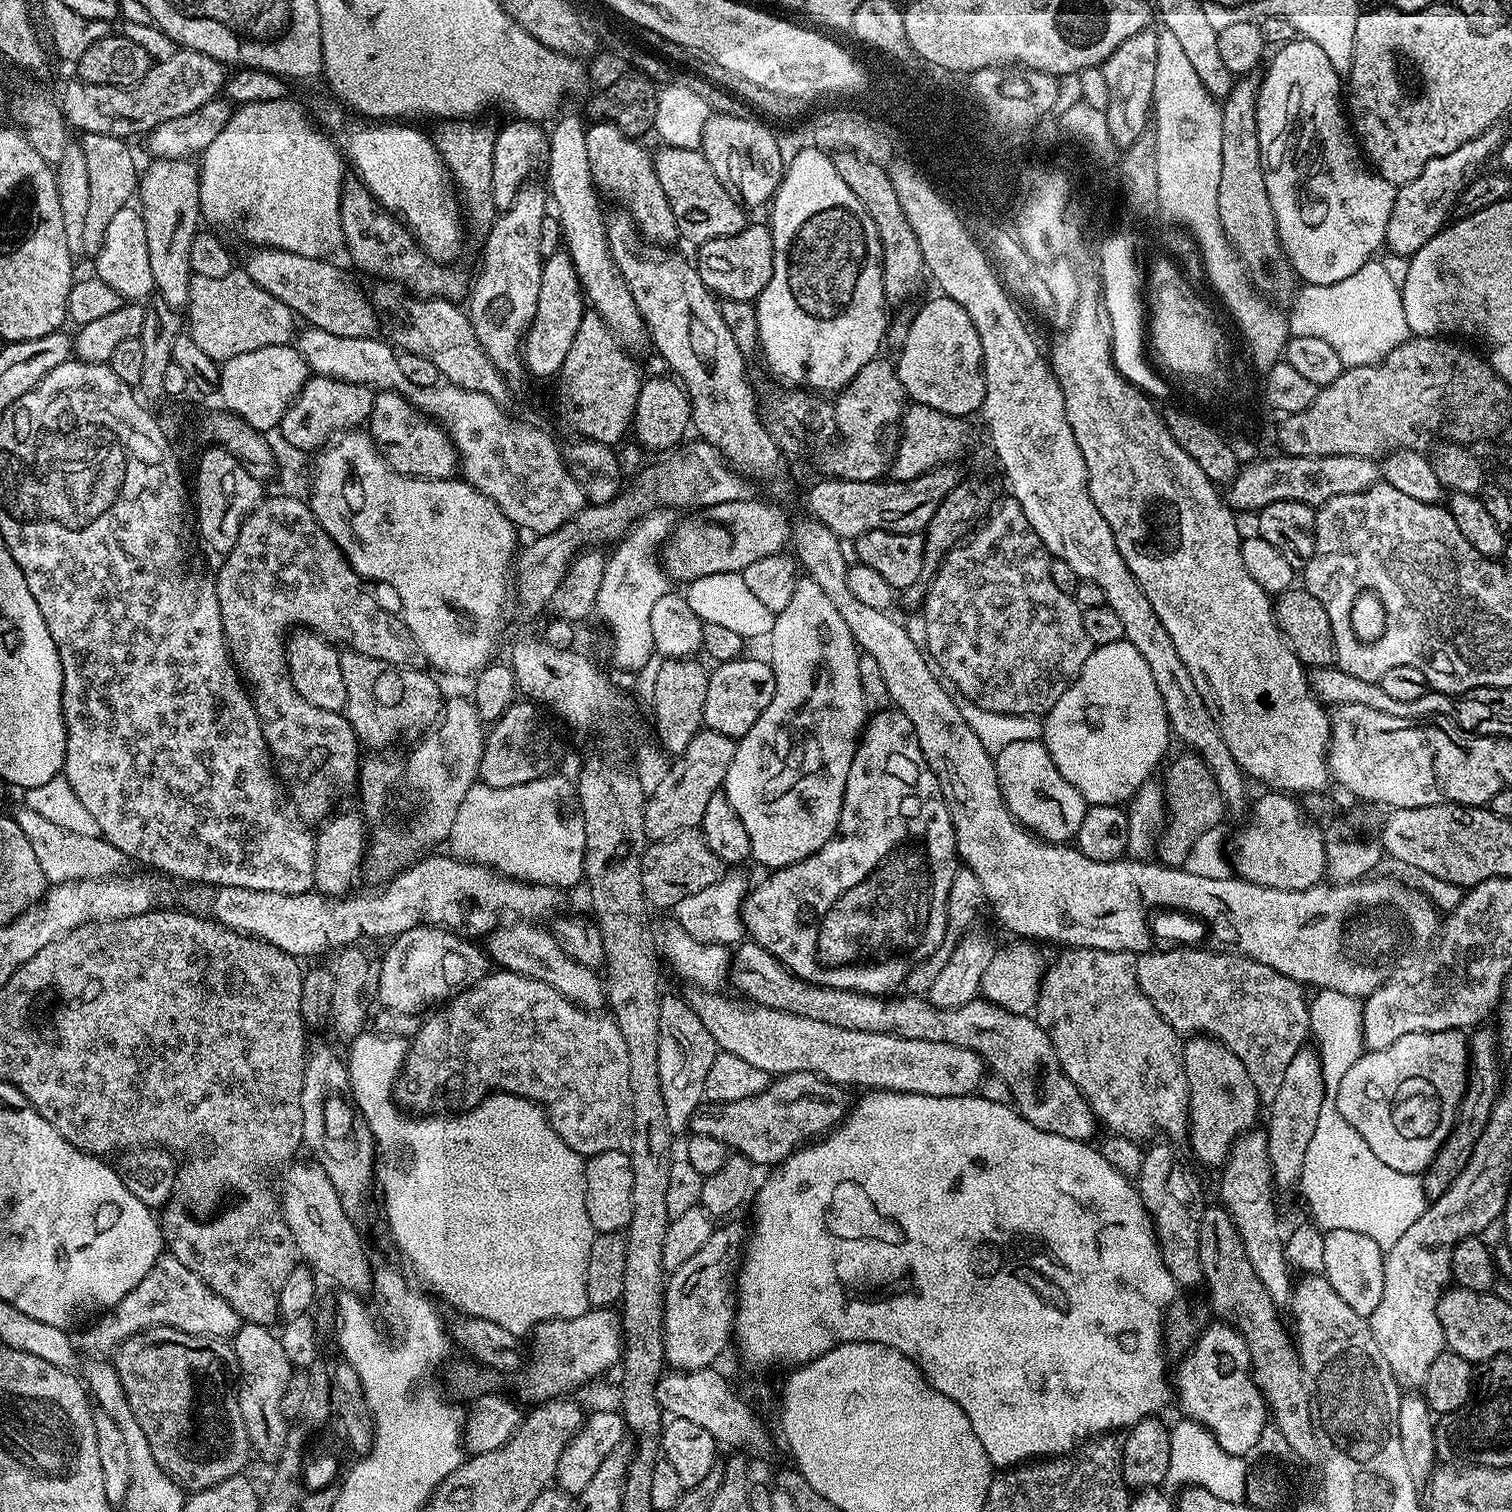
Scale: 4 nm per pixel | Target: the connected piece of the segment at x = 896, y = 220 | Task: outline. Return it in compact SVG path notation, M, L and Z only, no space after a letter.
M843 150L837 151L831 157L831 162L838 170L838 174L842 174L842 182L846 182L846 186L850 186L850 190L854 190L854 194L858 194L858 198L862 198L862 206L866 206L866 210L874 218L874 224L878 226L878 238L882 242L882 274L884 275L885 301L889 305L907 305L909 303L908 299L923 286L924 280L926 284L926 269L922 258L922 249L918 246L918 238L914 236L914 230L910 226L910 222L906 220L906 214L902 212L902 205L898 202L898 194L894 194L894 186L888 177L887 167L862 158L853 152Z

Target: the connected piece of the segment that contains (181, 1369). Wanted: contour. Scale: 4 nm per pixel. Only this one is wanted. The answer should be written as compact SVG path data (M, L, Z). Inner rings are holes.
M150 1328L147 1332L139 1332L136 1336L130 1337L121 1346L119 1352L115 1353L114 1363L122 1378L122 1390L126 1390L126 1402L130 1402L130 1410L134 1410L134 1418L138 1418L138 1426L142 1426L142 1431L146 1433L146 1442L150 1442L150 1450L154 1450L154 1458L162 1466L162 1470L166 1470L166 1474L170 1474L181 1488L189 1493L202 1492L215 1484L226 1482L231 1476L239 1476L245 1471L244 1467L248 1464L248 1456L253 1455L250 1434L242 1416L237 1389L235 1387L227 1388L224 1385L224 1371L227 1368L235 1369L237 1367L236 1349L231 1343L225 1342L218 1336L186 1334L177 1328Z

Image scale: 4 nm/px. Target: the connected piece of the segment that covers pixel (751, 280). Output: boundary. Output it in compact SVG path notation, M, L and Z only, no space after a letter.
M749 223L738 234L708 240L699 245L699 270L702 282L717 297L724 300L755 301L762 294L774 270L774 238L767 223Z

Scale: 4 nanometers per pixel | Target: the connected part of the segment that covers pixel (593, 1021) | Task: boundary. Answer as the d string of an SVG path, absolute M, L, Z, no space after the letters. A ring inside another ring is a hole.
M504 969L491 971L478 983L461 989L432 1014L410 1040L404 1070L396 1082L394 1095L401 1109L432 1114L447 1096L464 1104L460 1106L472 1106L481 1099L480 1087L484 1087L488 1088L484 1090L509 1092L539 1104L558 1138L579 1156L587 1158L606 1150L628 1149L632 1141L630 1054L615 1020L578 1007L538 979Z

